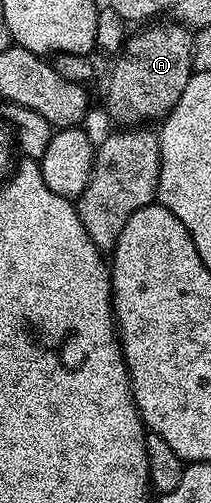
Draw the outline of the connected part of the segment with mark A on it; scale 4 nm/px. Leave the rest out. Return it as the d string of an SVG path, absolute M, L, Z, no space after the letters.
M158 24L147 25L145 28L139 29L142 30L139 34L131 33L129 37L125 39L125 43L116 58L118 59L118 63L115 64L114 71L110 74L110 83L106 86L106 110L110 113L111 120L118 122L114 124L117 124L122 128L142 128L147 124L154 124L150 122L155 122L155 124L161 123L172 112L172 108L176 108L176 100L180 100L180 96L184 96L184 88L188 88L190 75L195 73L195 68L192 64L192 44L194 43L193 33L181 24L169 24L170 26L154 25Z

